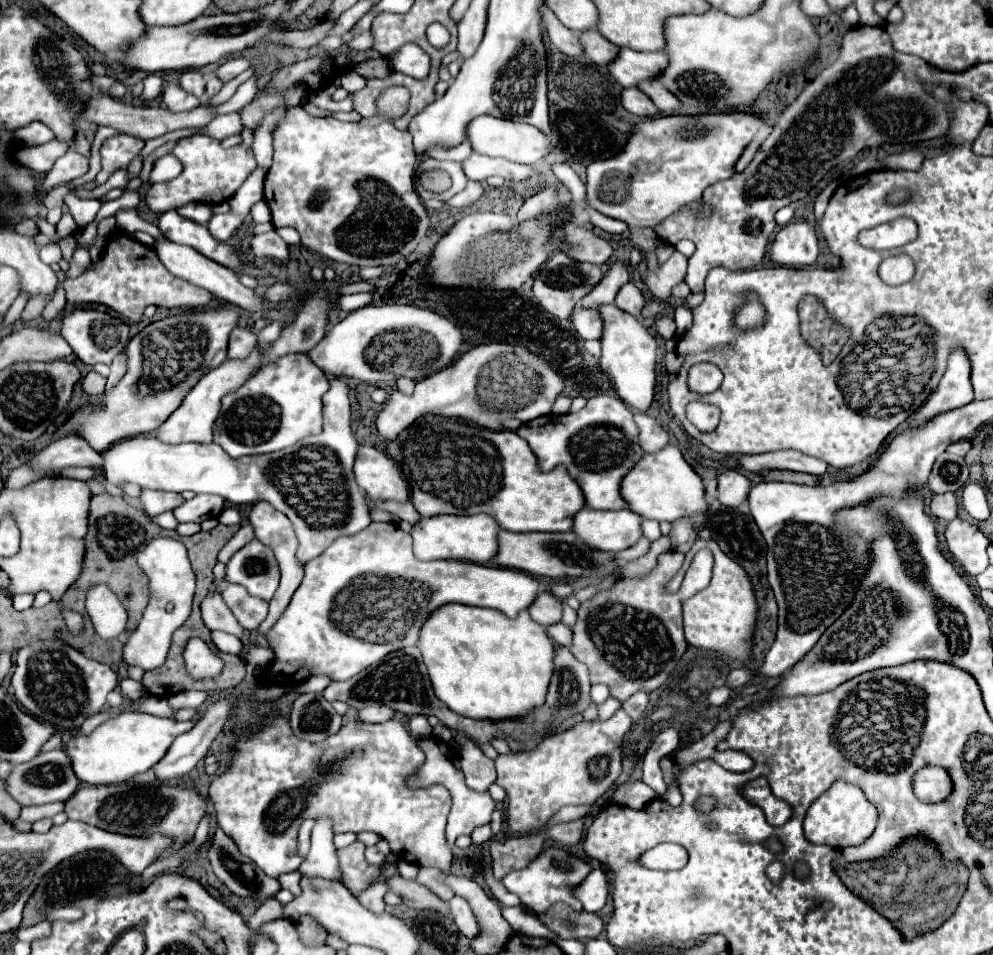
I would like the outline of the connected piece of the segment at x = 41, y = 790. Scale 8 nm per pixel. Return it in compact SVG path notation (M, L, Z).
M53 750L45 754L37 754L33 760L13 766L9 778L5 780L7 794L17 800L21 806L39 806L49 802L67 802L71 794L79 788L81 780L75 776L71 768L71 758L65 750Z

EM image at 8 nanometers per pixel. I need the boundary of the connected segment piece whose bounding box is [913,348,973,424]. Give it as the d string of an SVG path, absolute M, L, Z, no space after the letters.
M955 348L947 360L947 372L943 374L937 390L925 400L919 412L913 416L915 424L929 420L939 412L947 412L951 408L961 408L973 400L971 386L971 362L963 348Z

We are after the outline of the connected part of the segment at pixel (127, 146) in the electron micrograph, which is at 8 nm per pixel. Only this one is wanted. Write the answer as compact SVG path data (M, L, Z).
M117 134L107 138L101 146L101 172L95 178L97 184L103 184L113 172L127 168L143 146L145 146L143 140L129 134Z

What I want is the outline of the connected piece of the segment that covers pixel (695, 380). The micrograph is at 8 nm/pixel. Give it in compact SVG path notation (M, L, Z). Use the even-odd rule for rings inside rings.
M703 362L689 369L687 383L693 392L699 394L714 392L721 386L721 382L723 382L723 374L715 364Z

